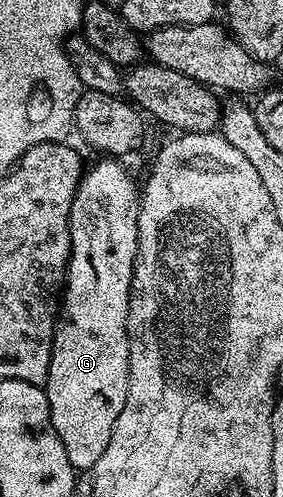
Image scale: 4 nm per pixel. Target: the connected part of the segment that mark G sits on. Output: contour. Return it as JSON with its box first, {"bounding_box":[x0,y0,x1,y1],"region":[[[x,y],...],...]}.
{"bounding_box":[43,156,139,468],"region":[[[113,156],[98,157],[98,162],[93,167],[86,169],[81,176],[81,182],[77,185],[75,196],[71,200],[71,212],[69,213],[69,231],[71,232],[71,248],[69,249],[69,269],[63,279],[63,291],[65,299],[61,302],[61,318],[56,319],[53,327],[53,351],[51,352],[51,364],[47,372],[47,380],[43,387],[47,396],[47,404],[51,412],[51,424],[63,440],[63,448],[67,452],[67,460],[75,468],[81,465],[92,464],[103,456],[103,448],[107,448],[107,440],[111,440],[111,428],[115,428],[115,420],[119,420],[119,412],[123,412],[123,404],[127,400],[127,388],[129,387],[129,289],[131,288],[131,276],[133,275],[133,261],[137,255],[137,217],[139,216],[139,186],[133,183],[133,178],[120,166],[118,159]]]}

